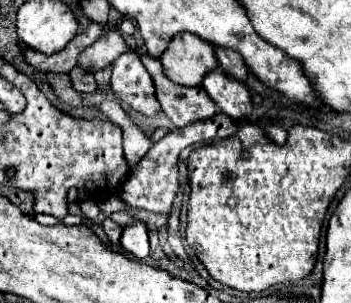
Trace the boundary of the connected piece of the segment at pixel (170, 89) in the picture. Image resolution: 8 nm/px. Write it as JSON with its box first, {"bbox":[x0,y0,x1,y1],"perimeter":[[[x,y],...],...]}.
{"bbox":[141,56,217,128],"perimeter":[[[143,56],[141,58],[147,72],[155,82],[155,94],[163,108],[163,114],[177,126],[183,128],[195,120],[211,118],[217,112],[217,106],[207,98],[207,92],[201,86],[181,86],[163,76],[159,60]]]}

